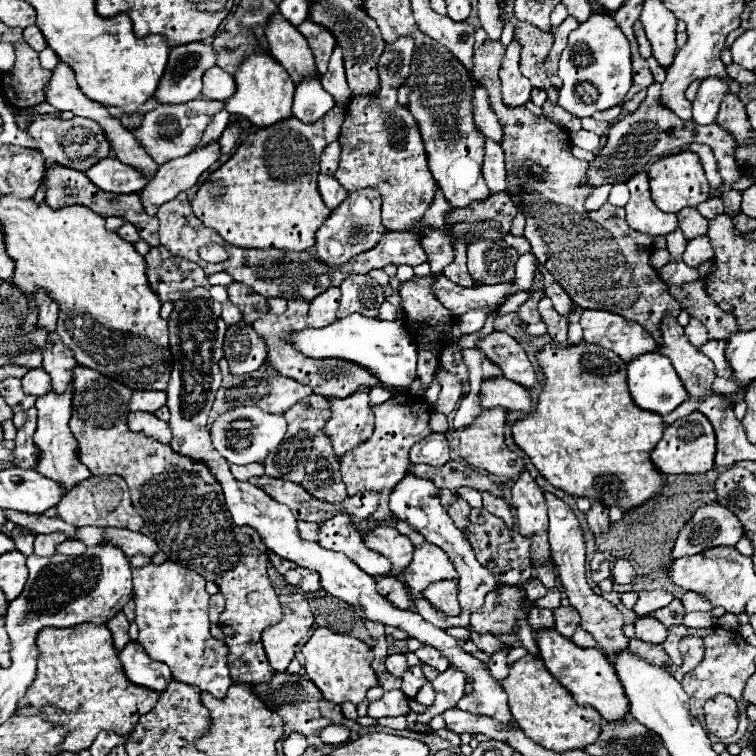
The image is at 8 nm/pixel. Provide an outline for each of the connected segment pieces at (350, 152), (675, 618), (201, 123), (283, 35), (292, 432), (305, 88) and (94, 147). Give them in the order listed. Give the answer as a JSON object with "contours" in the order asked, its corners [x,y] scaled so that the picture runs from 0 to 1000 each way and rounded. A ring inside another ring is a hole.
{"contours":[[[[529,48],[524,56],[511,58],[500,77],[503,119],[497,127],[471,127],[460,138],[460,151],[450,172],[450,217],[442,235],[460,251],[492,246],[505,257],[508,267],[508,302],[511,304],[540,304],[558,291],[558,283],[571,270],[577,238],[571,235],[563,217],[563,198],[556,180],[553,161],[537,140],[529,140],[524,127],[526,116],[542,98],[542,79],[548,71],[548,50]],[[521,71],[532,71],[534,87],[526,98],[513,95],[513,82]]],[[[894,791],[889,799],[884,799],[876,807],[862,810],[860,815],[865,815],[868,820],[873,820],[878,828],[892,828],[892,825],[902,825],[902,815],[905,815],[905,802],[902,796]]],[[[254,132],[249,138],[228,138],[228,140],[206,140],[201,148],[196,148],[188,159],[188,167],[180,172],[180,185],[183,190],[201,206],[201,212],[206,217],[217,217],[222,212],[230,212],[230,209],[238,209],[238,206],[246,206],[251,204],[259,190],[265,188],[275,161],[280,159],[280,153],[294,146],[296,138],[294,135],[286,135],[286,132]]],[[[357,21],[349,45],[354,53],[357,71],[378,90],[378,95],[392,111],[402,101],[421,101],[413,66],[407,66],[402,48],[397,48],[397,42],[386,32],[381,32],[376,21]]],[[[410,521],[407,526],[392,532],[386,540],[381,540],[376,545],[376,553],[381,558],[381,571],[378,571],[376,582],[370,585],[370,593],[365,593],[362,598],[357,598],[352,603],[352,608],[349,608],[352,630],[397,640],[402,635],[402,616],[405,616],[405,608],[410,603],[413,577],[423,566],[429,566],[429,561],[434,558],[434,550],[437,550],[437,532],[434,532],[434,526],[421,524],[421,521]]],[[[402,103],[399,111],[392,116],[392,130],[389,130],[389,143],[386,151],[394,159],[402,161],[415,161],[423,153],[429,153],[437,143],[442,140],[442,130],[426,116],[421,103]]],[[[69,151],[48,153],[45,161],[37,167],[37,177],[50,188],[53,201],[63,212],[63,217],[79,217],[87,222],[98,222],[106,228],[114,228],[122,217],[132,214],[138,206],[146,204],[146,190],[132,175],[132,167],[116,156],[95,156],[95,159],[82,159]]]]}

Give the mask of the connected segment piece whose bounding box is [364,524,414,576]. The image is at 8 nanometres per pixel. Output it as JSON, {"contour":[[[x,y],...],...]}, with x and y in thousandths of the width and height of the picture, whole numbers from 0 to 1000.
{"contour":[[[513,693],[497,696],[495,701],[489,701],[481,709],[481,717],[487,725],[492,725],[492,728],[503,730],[505,735],[511,735],[513,741],[519,741],[519,751],[521,751],[519,762],[529,759],[545,743],[548,722],[521,696],[513,696]]]}

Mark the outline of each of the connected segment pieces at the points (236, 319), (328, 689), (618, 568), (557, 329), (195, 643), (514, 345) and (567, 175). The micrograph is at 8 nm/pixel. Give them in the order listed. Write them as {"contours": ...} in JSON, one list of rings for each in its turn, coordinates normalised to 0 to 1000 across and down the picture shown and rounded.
{"contours":[[[[299,397],[299,399],[294,399],[294,423],[302,429],[302,431],[307,431],[307,429],[317,429],[323,421],[320,421],[320,413],[304,399],[304,397]]],[[[418,831],[410,847],[399,857],[402,865],[402,886],[407,899],[413,899],[426,921],[442,931],[476,931],[484,923],[484,915],[500,905],[497,889],[492,886],[492,857],[484,854],[479,847],[460,841],[460,839],[447,839],[434,831]]],[[[820,738],[820,741],[815,741],[815,746],[810,751],[810,765],[815,772],[833,772],[841,765],[841,757],[831,741]]],[[[722,392],[714,397],[714,405],[712,405],[714,415],[717,415],[717,423],[722,426],[725,431],[725,442],[730,444],[730,450],[741,458],[749,458],[749,450],[751,450],[751,429],[749,423],[733,410],[730,405],[730,397]]],[[[228,741],[212,749],[193,746],[188,751],[175,751],[175,765],[180,825],[185,831],[183,852],[201,873],[221,878],[233,899],[278,915],[286,923],[296,923],[308,903],[299,878],[302,857],[278,837],[278,786],[270,778],[272,767]]],[[[651,439],[643,447],[632,450],[630,458],[638,463],[640,471],[646,471],[648,479],[661,484],[664,495],[677,503],[690,508],[693,513],[704,513],[709,508],[709,492],[690,463],[690,458],[672,444],[669,439]]],[[[630,40],[627,58],[627,103],[646,119],[651,143],[667,169],[664,198],[669,204],[672,238],[690,214],[712,214],[722,225],[722,238],[693,233],[693,254],[688,254],[690,278],[696,286],[693,312],[704,323],[704,336],[730,360],[733,370],[751,386],[754,394],[775,394],[794,399],[794,410],[820,415],[854,434],[873,452],[873,423],[878,415],[897,418],[899,402],[886,392],[884,378],[860,352],[865,312],[831,302],[825,275],[799,270],[788,280],[772,275],[775,259],[783,254],[772,243],[778,214],[765,212],[754,201],[754,180],[746,169],[728,161],[722,153],[709,153],[690,143],[672,143],[661,127],[661,79],[669,63],[664,56],[648,53],[643,40]]]]}

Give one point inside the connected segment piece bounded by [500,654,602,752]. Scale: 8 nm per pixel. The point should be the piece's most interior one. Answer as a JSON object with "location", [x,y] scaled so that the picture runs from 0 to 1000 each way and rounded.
{"location":[722,940]}

